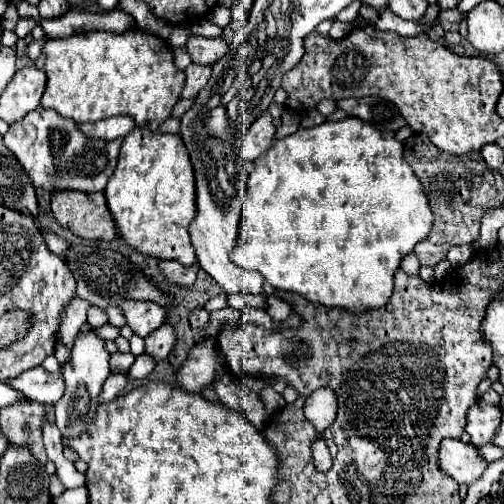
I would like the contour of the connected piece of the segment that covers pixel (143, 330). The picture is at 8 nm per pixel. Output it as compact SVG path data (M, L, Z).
M122 301L118 305L126 317L126 325L140 337L150 335L164 323L164 309L152 301Z

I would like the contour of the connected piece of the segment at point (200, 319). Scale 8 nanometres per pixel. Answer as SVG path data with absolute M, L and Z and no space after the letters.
M196 309L196 311L192 311L192 315L190 315L190 327L192 327L194 331L204 329L204 327L208 325L208 321L210 321L210 315L208 315L206 309Z

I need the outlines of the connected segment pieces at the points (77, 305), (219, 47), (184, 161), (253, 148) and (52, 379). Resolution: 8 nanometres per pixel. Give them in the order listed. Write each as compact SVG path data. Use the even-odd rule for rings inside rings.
M74 297L70 303L64 305L66 313L62 313L60 319L60 329L58 329L58 341L72 351L72 345L76 341L78 329L82 327L82 323L86 323L86 313L90 309L88 301L82 301L80 297Z
M190 35L188 43L186 43L186 51L192 57L192 63L198 65L212 65L214 61L222 59L226 55L226 41L216 37L216 39L208 39L208 37L200 37L200 35Z
M134 129L126 135L104 195L118 235L126 245L160 261L174 259L188 267L196 263L188 235L190 217L194 215L194 171L178 135L150 129Z
M262 113L262 117L258 117L258 121L254 121L254 125L250 125L250 129L246 131L246 135L242 137L242 149L239 156L252 163L254 159L258 159L264 151L268 151L272 147L276 129L272 123L270 113Z
M32 367L22 371L18 377L6 381L12 389L32 401L54 405L64 393L64 381L60 373L48 373L44 367Z

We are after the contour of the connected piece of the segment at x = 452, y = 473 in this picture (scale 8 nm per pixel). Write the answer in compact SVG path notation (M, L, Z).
M444 439L438 449L438 467L458 485L472 485L486 469L486 461L478 455L474 445L460 439Z

